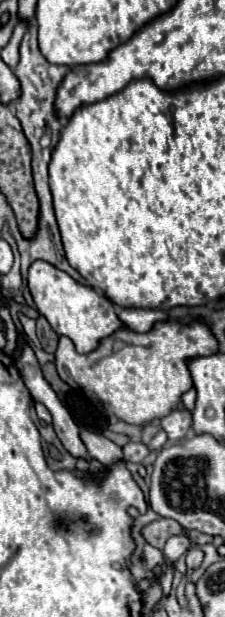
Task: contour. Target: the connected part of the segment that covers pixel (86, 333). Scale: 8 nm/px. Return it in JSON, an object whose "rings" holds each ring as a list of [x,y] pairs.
{"rings":[[[36,261],[28,267],[28,289],[34,299],[34,305],[40,315],[44,315],[50,323],[50,327],[64,337],[70,337],[76,345],[78,353],[90,353],[100,345],[100,339],[106,339],[118,329],[124,329],[126,325],[120,321],[120,317],[114,311],[114,305],[108,297],[100,295],[88,285],[82,285],[74,281],[68,273],[52,267],[50,263]]]}

